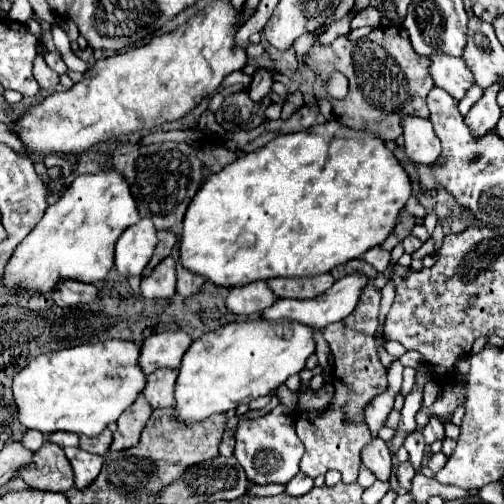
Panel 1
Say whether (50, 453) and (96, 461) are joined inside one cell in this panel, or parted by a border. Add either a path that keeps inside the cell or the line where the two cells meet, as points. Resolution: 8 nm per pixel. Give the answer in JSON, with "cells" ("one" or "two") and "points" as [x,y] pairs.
{"cells":"two","points":[[64,449],[64,452],[66,453],[66,456],[68,457],[70,464],[72,465],[72,470],[74,471],[75,487]]}

